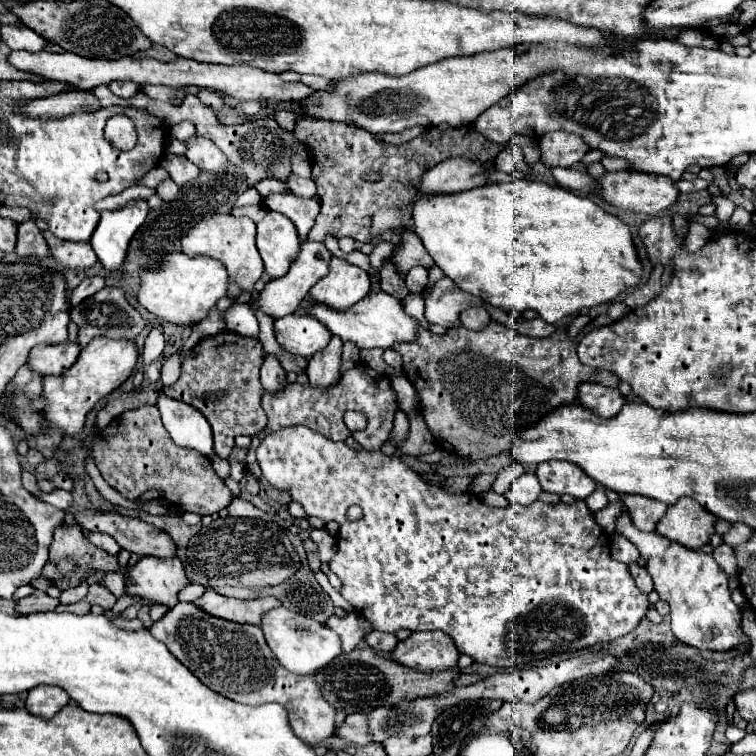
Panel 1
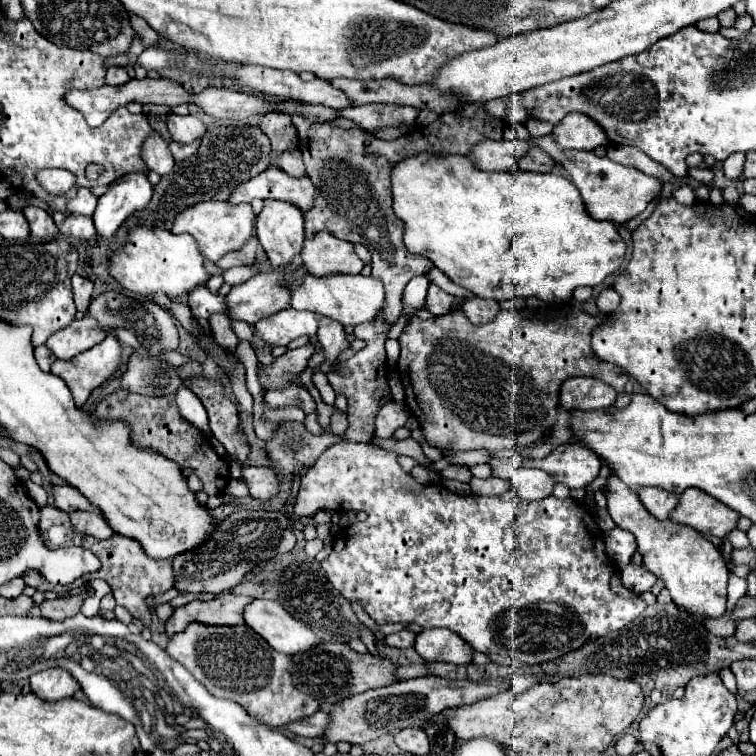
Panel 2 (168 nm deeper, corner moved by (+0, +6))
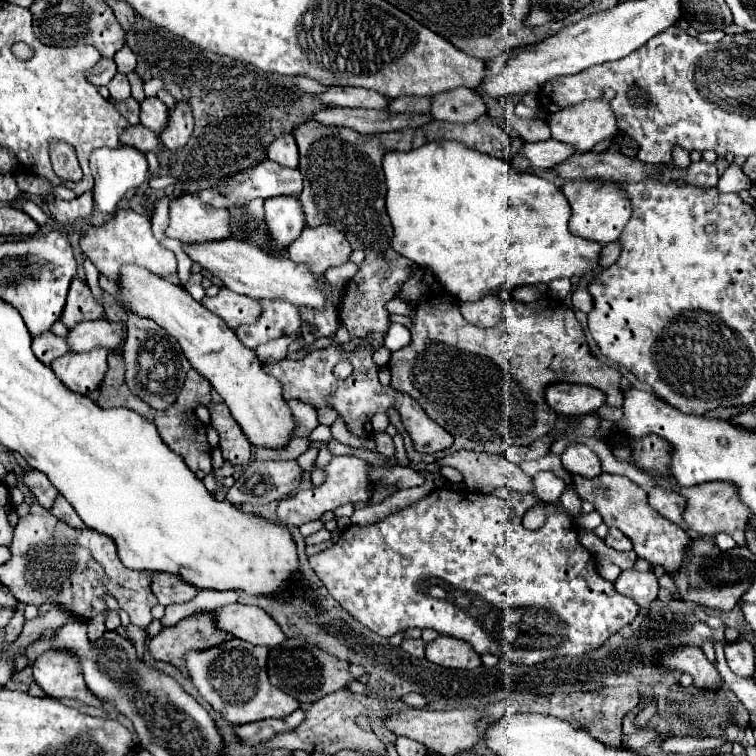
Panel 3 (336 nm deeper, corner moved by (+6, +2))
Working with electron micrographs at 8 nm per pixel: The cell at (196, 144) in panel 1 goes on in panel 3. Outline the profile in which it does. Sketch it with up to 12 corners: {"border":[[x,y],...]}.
{"border":[[158,97],[140,103],[140,123],[160,133],[168,107]]}

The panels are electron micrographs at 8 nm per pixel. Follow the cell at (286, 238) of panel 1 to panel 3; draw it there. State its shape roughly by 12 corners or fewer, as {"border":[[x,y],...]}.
{"border":[[300,199],[264,201],[272,239],[288,247],[304,229]]}

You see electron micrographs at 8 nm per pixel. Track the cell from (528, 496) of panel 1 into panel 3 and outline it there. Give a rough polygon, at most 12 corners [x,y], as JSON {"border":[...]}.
{"border":[[554,473],[534,477],[536,497],[556,503],[568,485]]}

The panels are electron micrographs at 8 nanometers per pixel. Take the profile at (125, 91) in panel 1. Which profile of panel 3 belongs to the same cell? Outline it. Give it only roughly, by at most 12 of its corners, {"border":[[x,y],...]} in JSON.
{"border":[[100,59],[88,75],[92,85],[108,85],[116,75],[112,59]]}

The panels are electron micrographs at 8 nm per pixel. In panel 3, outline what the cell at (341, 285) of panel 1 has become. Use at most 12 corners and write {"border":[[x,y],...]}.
{"border":[[332,225],[304,227],[288,257],[322,277],[350,257]]}

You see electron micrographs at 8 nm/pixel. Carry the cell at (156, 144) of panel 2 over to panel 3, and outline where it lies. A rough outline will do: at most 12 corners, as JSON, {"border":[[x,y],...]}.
{"border":[[128,125],[120,141],[142,153],[158,153],[156,133],[144,125]]}

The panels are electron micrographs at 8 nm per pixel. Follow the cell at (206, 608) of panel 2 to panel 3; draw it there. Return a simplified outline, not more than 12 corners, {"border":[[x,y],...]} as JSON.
{"border":[[190,615],[152,637],[148,651],[184,677],[184,655],[232,635],[210,615]]}

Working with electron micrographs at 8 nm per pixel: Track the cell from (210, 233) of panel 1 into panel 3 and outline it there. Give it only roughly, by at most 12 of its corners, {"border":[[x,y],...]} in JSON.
{"border":[[196,195],[170,201],[166,235],[182,243],[230,237],[226,209]]}

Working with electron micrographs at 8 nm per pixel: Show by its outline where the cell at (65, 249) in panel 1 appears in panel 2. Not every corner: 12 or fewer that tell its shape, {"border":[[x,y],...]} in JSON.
{"border":[[54,213],[60,235],[78,241],[96,237],[90,217]]}

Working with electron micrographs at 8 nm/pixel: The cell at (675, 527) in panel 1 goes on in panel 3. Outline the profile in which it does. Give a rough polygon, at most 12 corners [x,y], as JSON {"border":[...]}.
{"border":[[702,483],[682,489],[684,521],[724,527],[745,546],[750,519],[734,483]]}

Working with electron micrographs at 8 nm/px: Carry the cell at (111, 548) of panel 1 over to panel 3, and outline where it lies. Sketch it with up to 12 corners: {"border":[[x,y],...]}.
{"border":[[56,497],[50,513],[66,521],[70,527],[84,529],[74,507]]}

